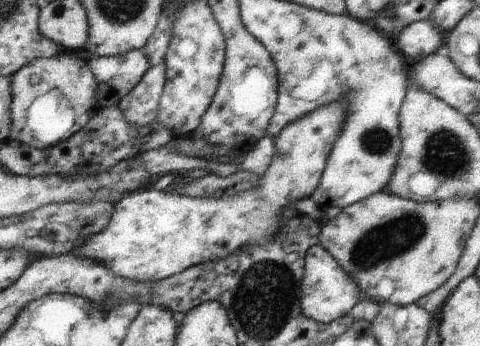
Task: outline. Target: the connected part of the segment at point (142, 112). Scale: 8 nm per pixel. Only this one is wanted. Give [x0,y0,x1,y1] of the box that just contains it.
[116,63,165,128]

